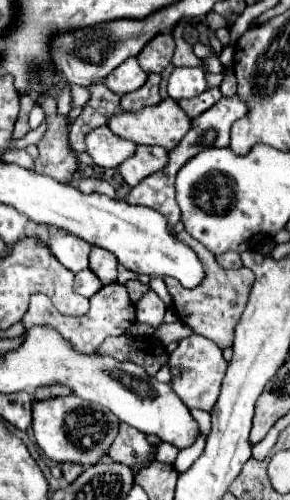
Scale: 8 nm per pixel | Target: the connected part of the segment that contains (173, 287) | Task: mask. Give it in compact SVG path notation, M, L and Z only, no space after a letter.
M185 231L177 233L177 239L185 241L199 255L199 261L203 263L203 269L207 271L207 275L203 279L203 285L199 285L195 289L185 289L177 279L163 279L171 297L173 297L175 311L183 323L193 327L195 333L215 341L221 349L231 347L233 345L233 329L235 329L235 325L237 325L237 321L245 309L245 303L249 299L249 291L253 287L255 275L247 267L239 267L235 271L221 269L215 263L215 255L211 251L207 251L197 239L191 239L191 235L187 235Z

